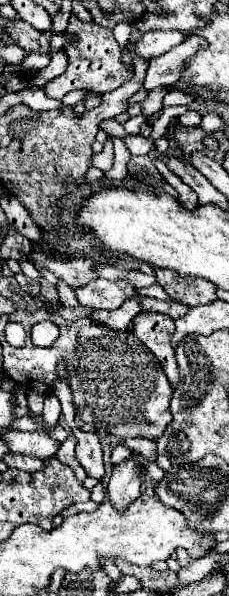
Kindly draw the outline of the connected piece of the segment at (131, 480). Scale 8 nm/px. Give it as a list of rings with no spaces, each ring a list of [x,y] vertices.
[[[132,457],[114,465],[108,481],[108,499],[114,503],[116,509],[128,507],[140,495],[142,475],[146,475],[144,465],[136,463],[136,459]]]

